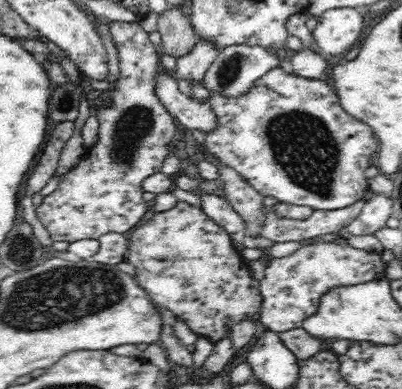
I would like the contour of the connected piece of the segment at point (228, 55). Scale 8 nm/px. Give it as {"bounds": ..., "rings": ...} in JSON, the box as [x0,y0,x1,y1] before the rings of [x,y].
{"bounds":[202,44,280,98],"rings":[[[233,44],[225,46],[217,53],[213,64],[207,69],[202,83],[212,94],[237,98],[241,94],[247,94],[247,90],[253,86],[255,80],[279,66],[280,59],[276,54],[267,53],[257,45]]]}

